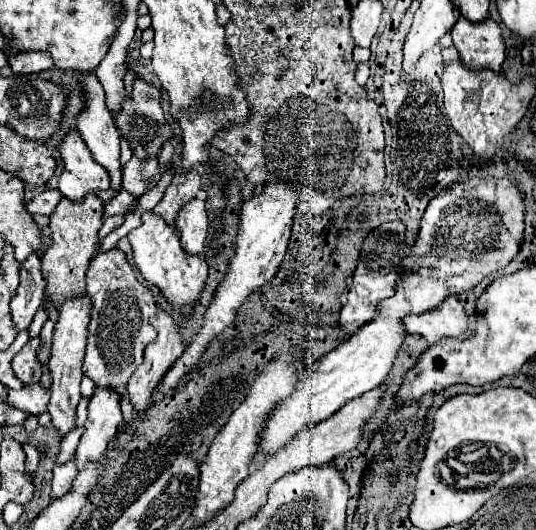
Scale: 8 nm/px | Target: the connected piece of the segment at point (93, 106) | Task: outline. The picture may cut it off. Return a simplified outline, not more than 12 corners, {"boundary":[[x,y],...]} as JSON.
{"boundary":[[93,73],[83,75],[85,111],[77,125],[93,159],[121,191],[119,131]]}

